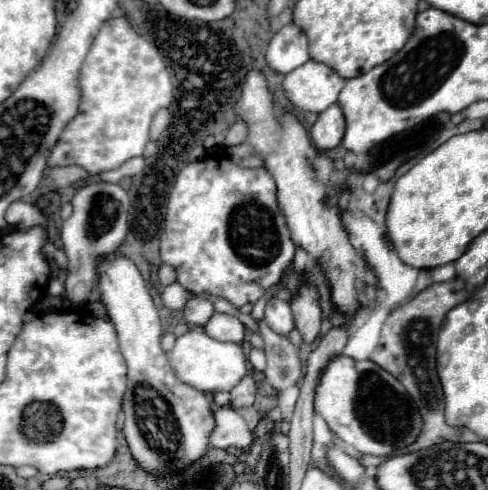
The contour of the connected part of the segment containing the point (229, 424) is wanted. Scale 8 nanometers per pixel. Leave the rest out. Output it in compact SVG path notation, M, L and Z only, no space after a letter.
M221 407L219 411L215 411L215 421L217 421L217 429L211 435L211 445L213 447L237 447L243 453L249 453L253 447L253 433L249 429L249 425L245 423L245 419L231 407Z

